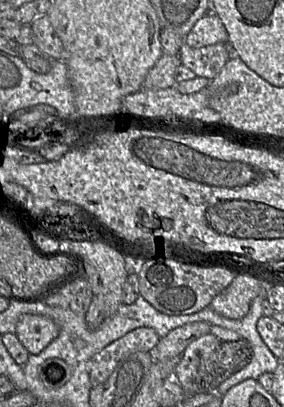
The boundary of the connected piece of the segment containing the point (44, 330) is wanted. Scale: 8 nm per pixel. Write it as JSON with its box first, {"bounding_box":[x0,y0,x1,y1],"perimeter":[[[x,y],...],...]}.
{"bounding_box":[16,315,59,355],"perimeter":[[[22,315],[16,326],[17,338],[31,355],[43,351],[59,334],[58,325],[41,315]]]}

